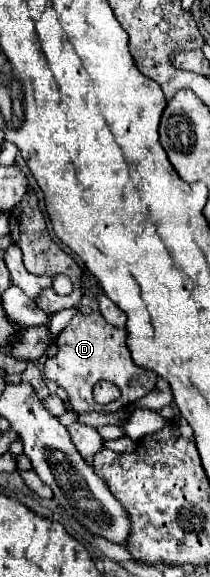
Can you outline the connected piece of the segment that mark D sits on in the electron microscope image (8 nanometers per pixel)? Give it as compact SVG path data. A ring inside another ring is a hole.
M84 296L80 304L86 306L88 312L78 310L74 314L74 318L68 322L68 326L60 332L60 336L56 338L58 354L46 360L44 376L48 380L54 380L60 388L66 390L70 410L74 414L116 412L116 410L132 404L134 400L140 400L142 396L146 396L154 388L158 374L134 364L134 360L128 352L128 346L126 346L126 336L128 336L126 330L106 324L106 320L102 318L102 314L98 310L98 302L94 298ZM98 380L114 382L122 392L120 398L106 406L98 406L92 398L92 388Z

